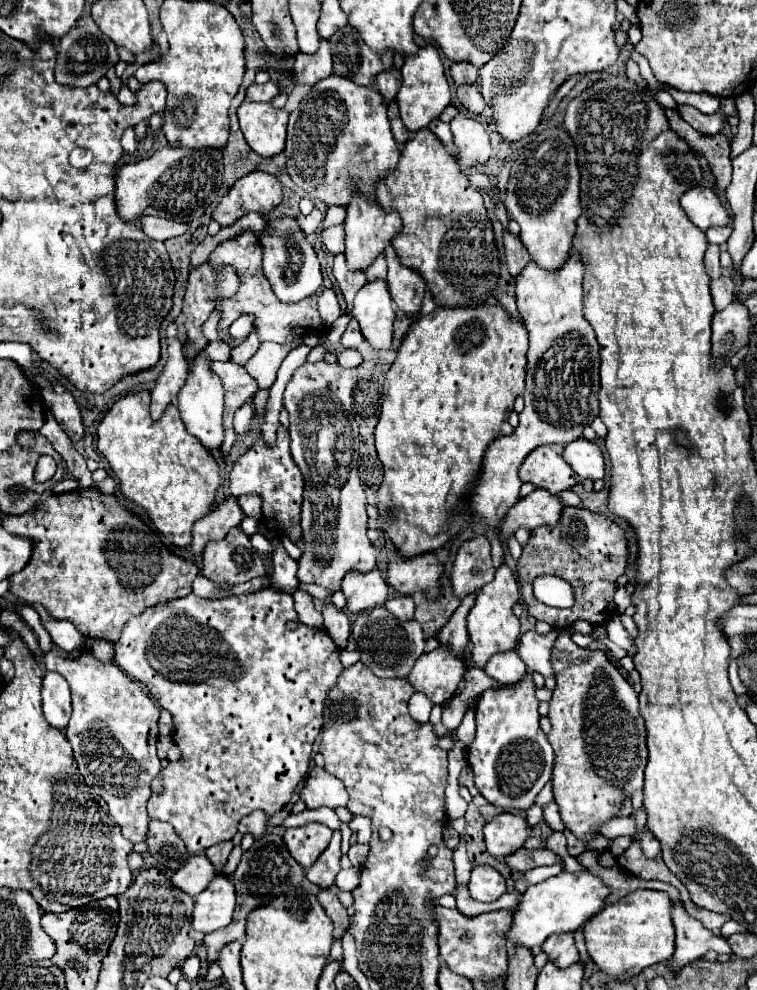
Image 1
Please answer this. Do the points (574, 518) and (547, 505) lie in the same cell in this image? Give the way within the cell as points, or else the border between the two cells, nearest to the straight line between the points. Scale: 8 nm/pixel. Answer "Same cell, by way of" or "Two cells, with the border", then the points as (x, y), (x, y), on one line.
Two cells, with the border (530, 530), (544, 525), (557, 526), (566, 506)

